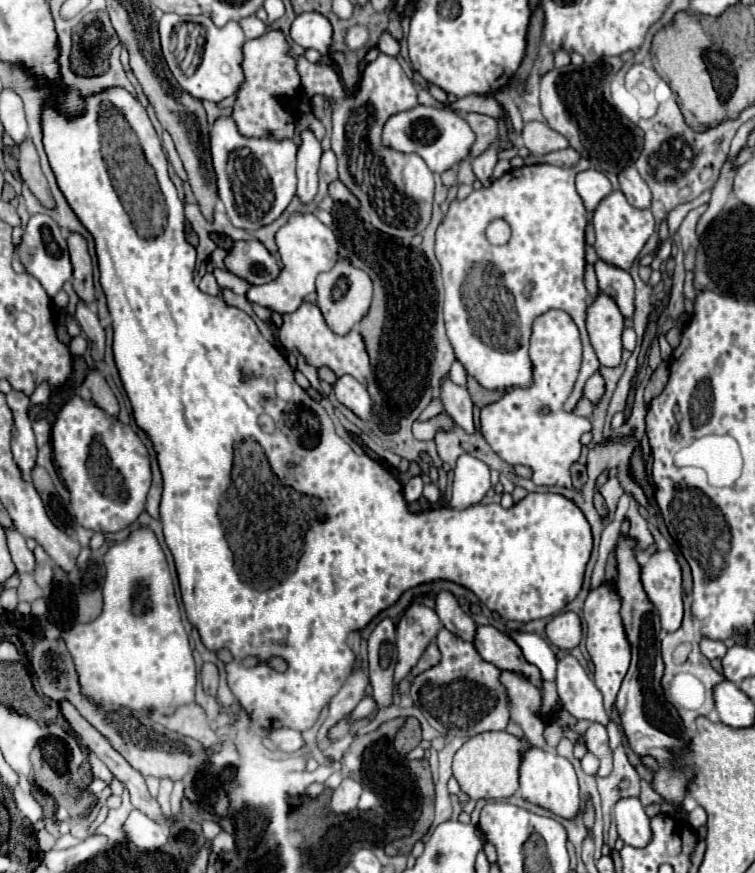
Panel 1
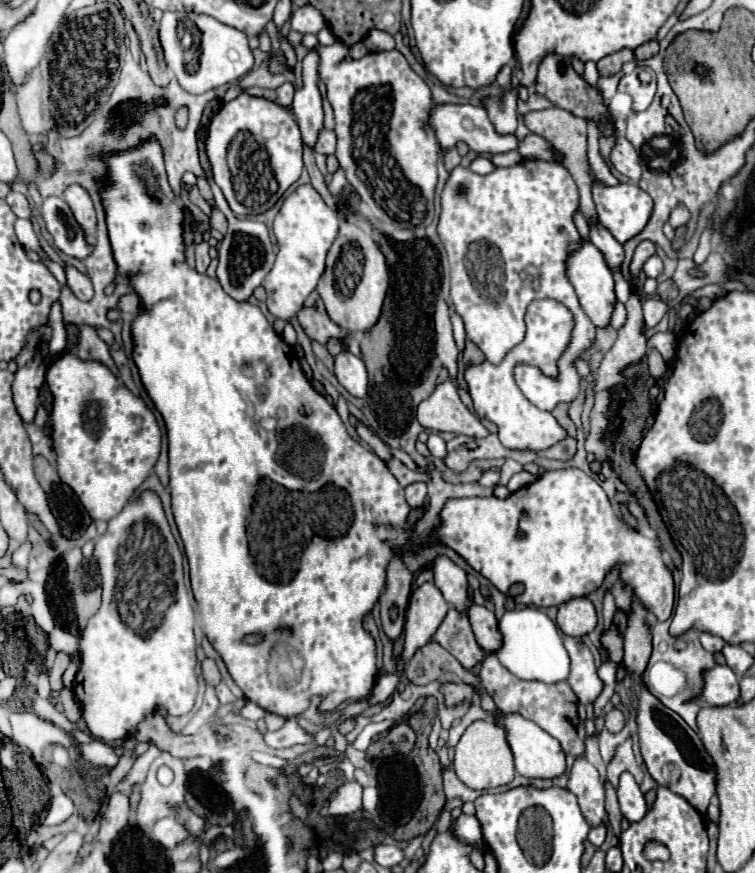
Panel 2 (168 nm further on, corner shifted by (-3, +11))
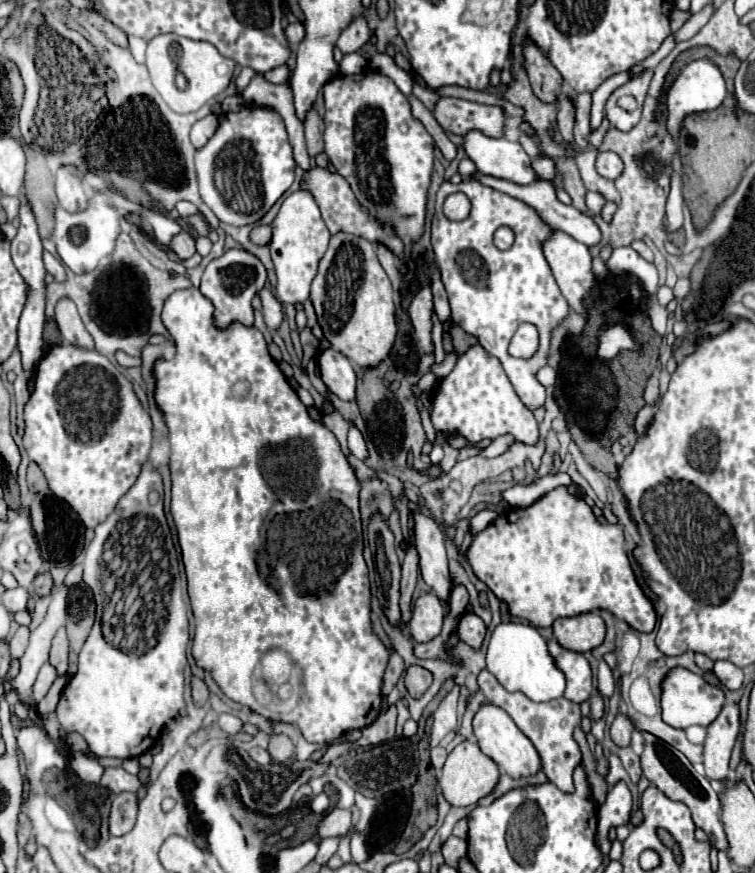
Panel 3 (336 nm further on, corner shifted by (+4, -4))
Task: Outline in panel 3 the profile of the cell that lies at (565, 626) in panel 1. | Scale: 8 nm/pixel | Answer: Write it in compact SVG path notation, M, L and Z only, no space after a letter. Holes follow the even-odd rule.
M581 613L575 617L561 617L553 623L555 639L561 647L577 653L591 651L603 643L605 623L597 613Z

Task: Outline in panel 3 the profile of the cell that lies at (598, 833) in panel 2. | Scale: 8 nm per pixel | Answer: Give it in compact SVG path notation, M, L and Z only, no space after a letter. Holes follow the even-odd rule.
M623 781L609 789L607 801L599 807L597 821L597 837L595 837L601 852L607 855L611 849L608 832L611 827L627 825L631 817L631 791Z

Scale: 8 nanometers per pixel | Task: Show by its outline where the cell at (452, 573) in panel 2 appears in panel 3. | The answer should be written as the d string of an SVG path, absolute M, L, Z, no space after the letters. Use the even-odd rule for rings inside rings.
M415 511L415 547L419 551L419 567L423 581L433 589L443 605L449 603L453 583L447 567L447 553L441 527Z

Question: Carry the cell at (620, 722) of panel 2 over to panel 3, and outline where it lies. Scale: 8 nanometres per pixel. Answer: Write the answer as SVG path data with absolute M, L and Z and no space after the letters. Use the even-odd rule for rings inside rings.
M619 713L615 717L615 721L611 723L611 729L609 729L613 743L619 747L627 747L631 743L631 731L633 731L633 723L623 713Z

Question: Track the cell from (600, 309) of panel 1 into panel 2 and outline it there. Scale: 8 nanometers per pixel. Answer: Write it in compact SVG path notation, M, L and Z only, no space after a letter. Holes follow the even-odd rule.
M582 240L580 246L570 252L568 262L566 262L566 276L568 276L570 284L574 286L574 290L578 294L578 300L580 300L584 312L588 314L588 318L596 326L608 326L610 314L612 314L614 302L616 302L612 270L608 268L608 264L604 260L604 254L590 240Z

